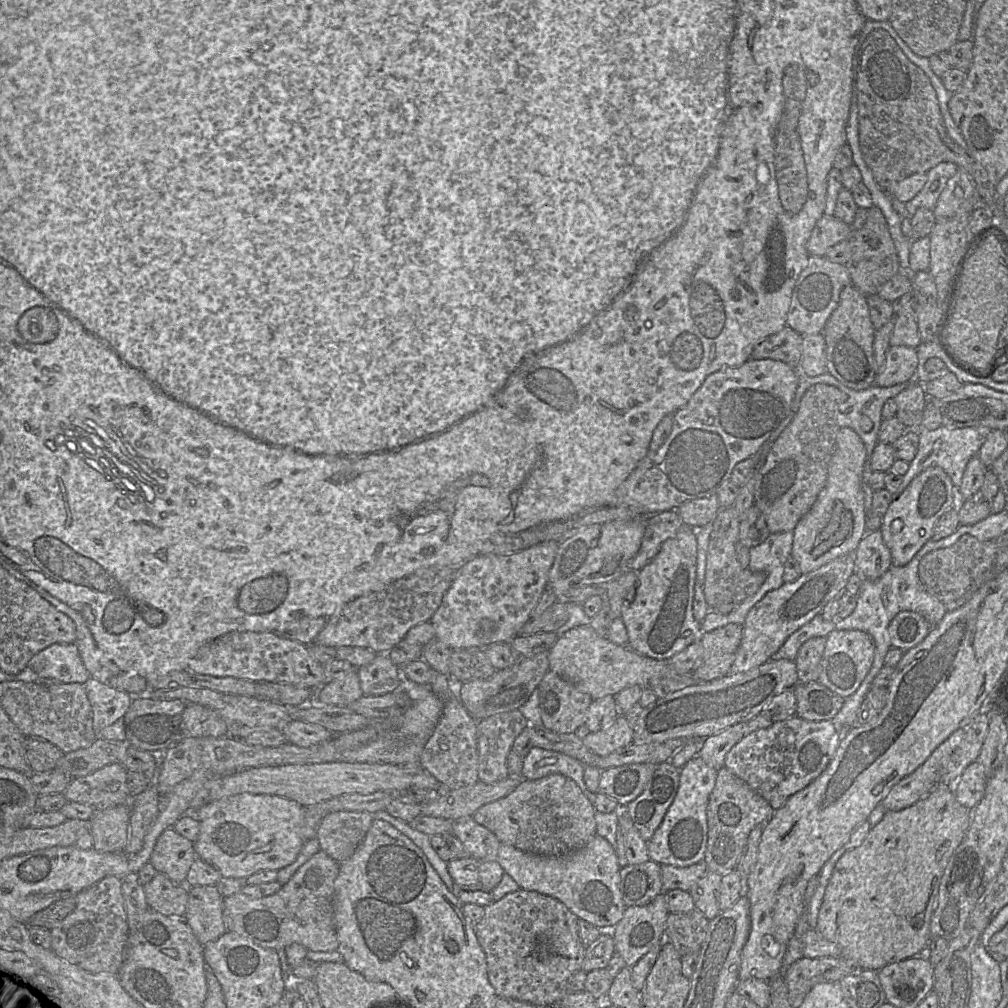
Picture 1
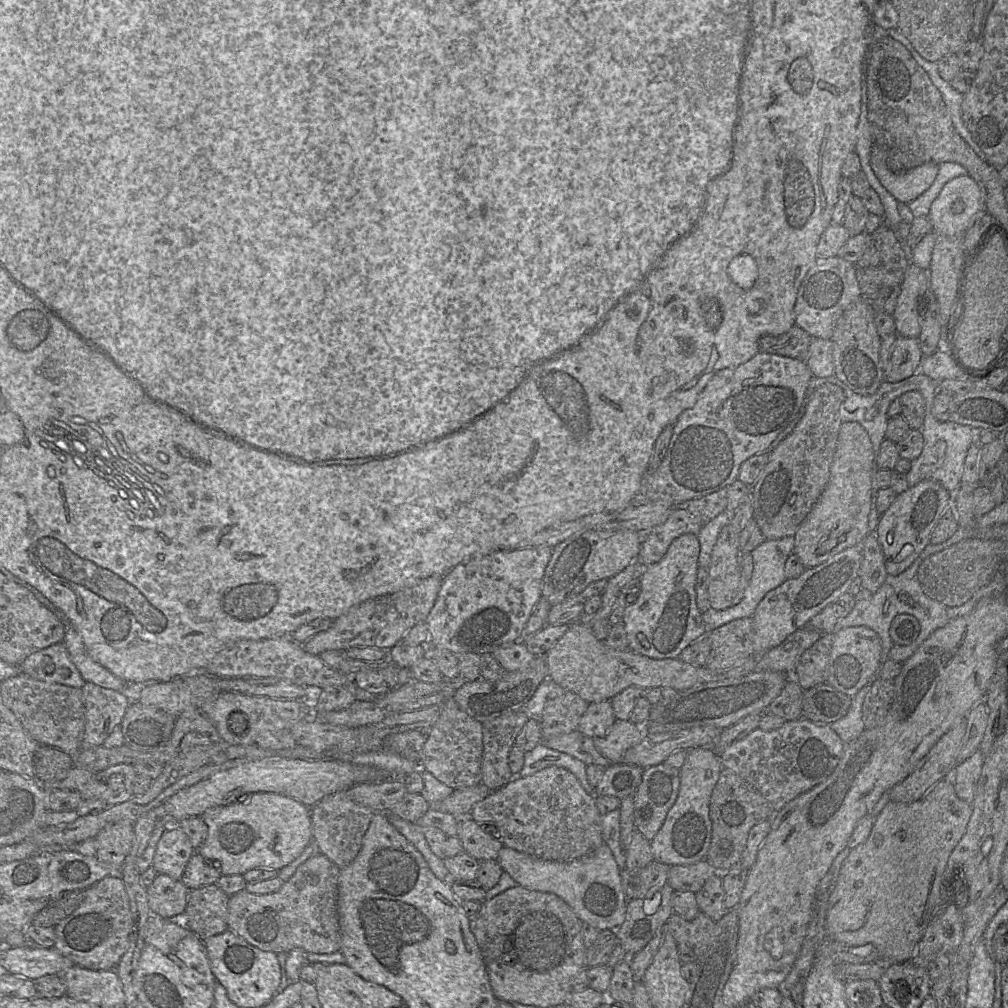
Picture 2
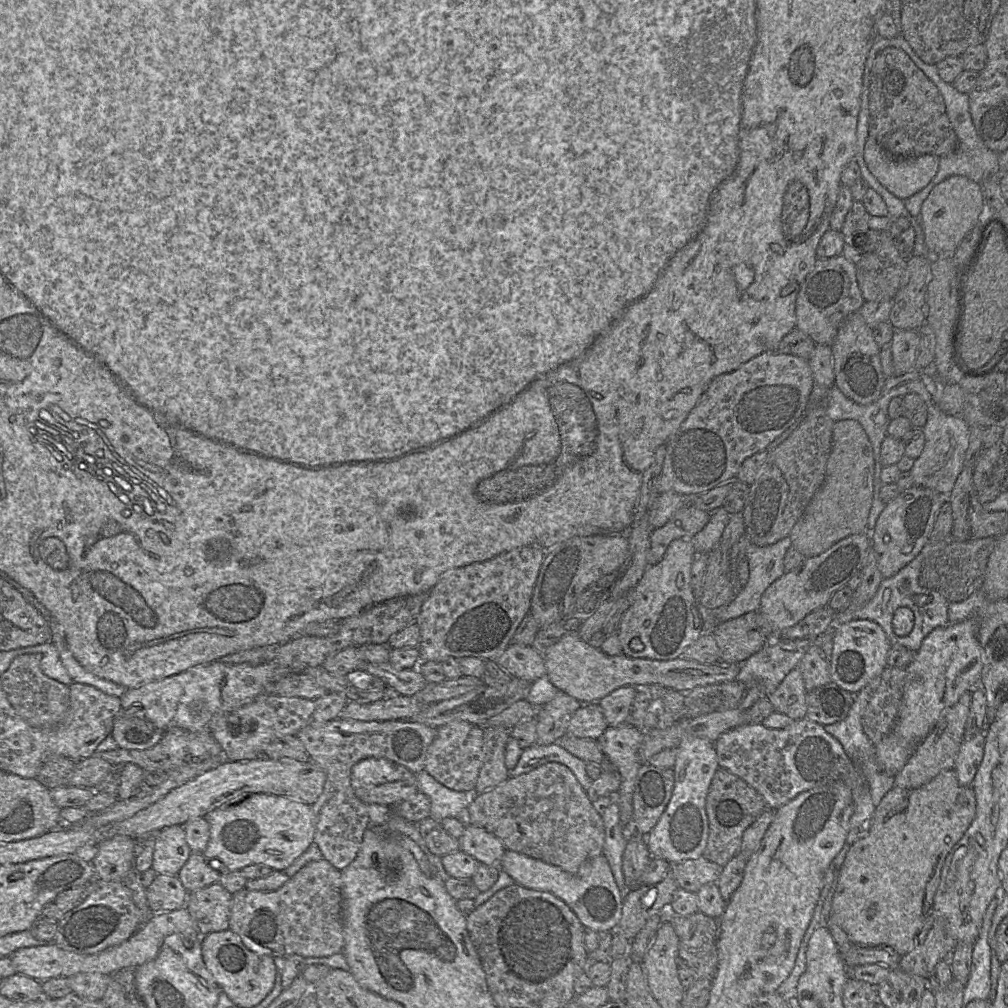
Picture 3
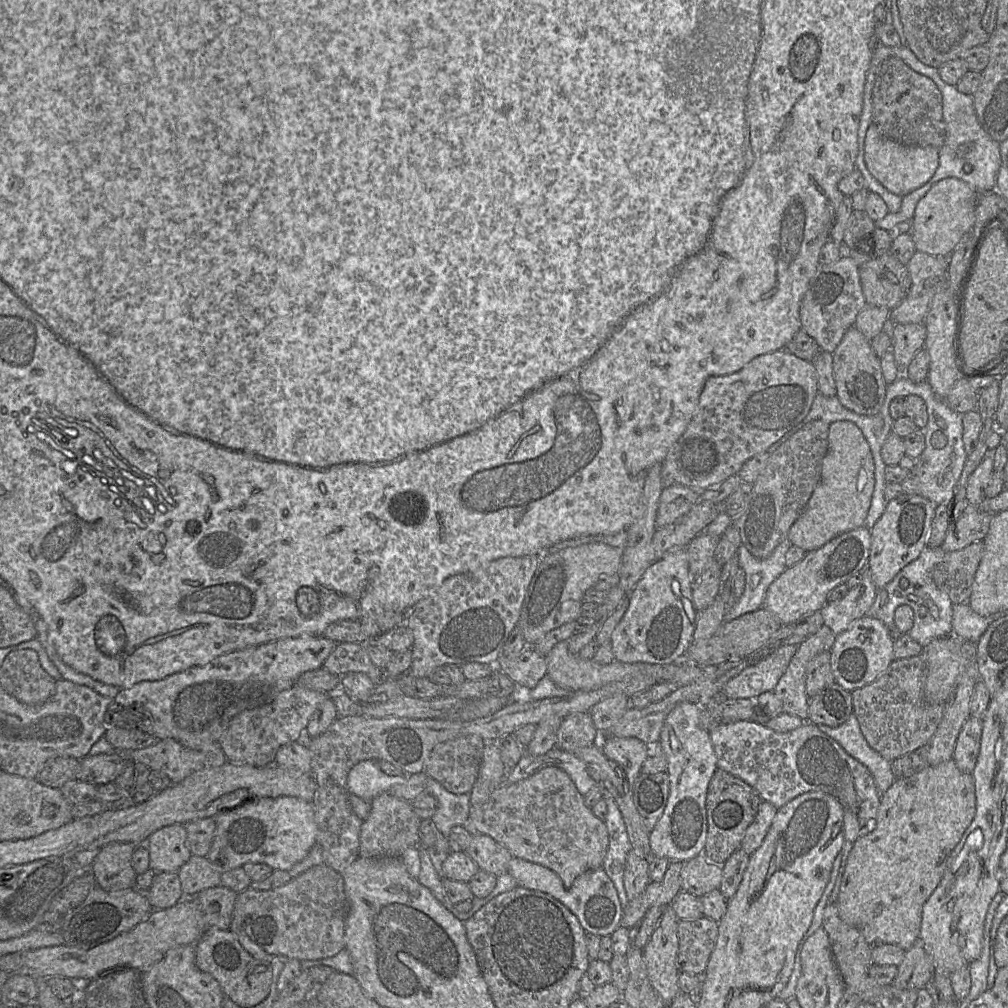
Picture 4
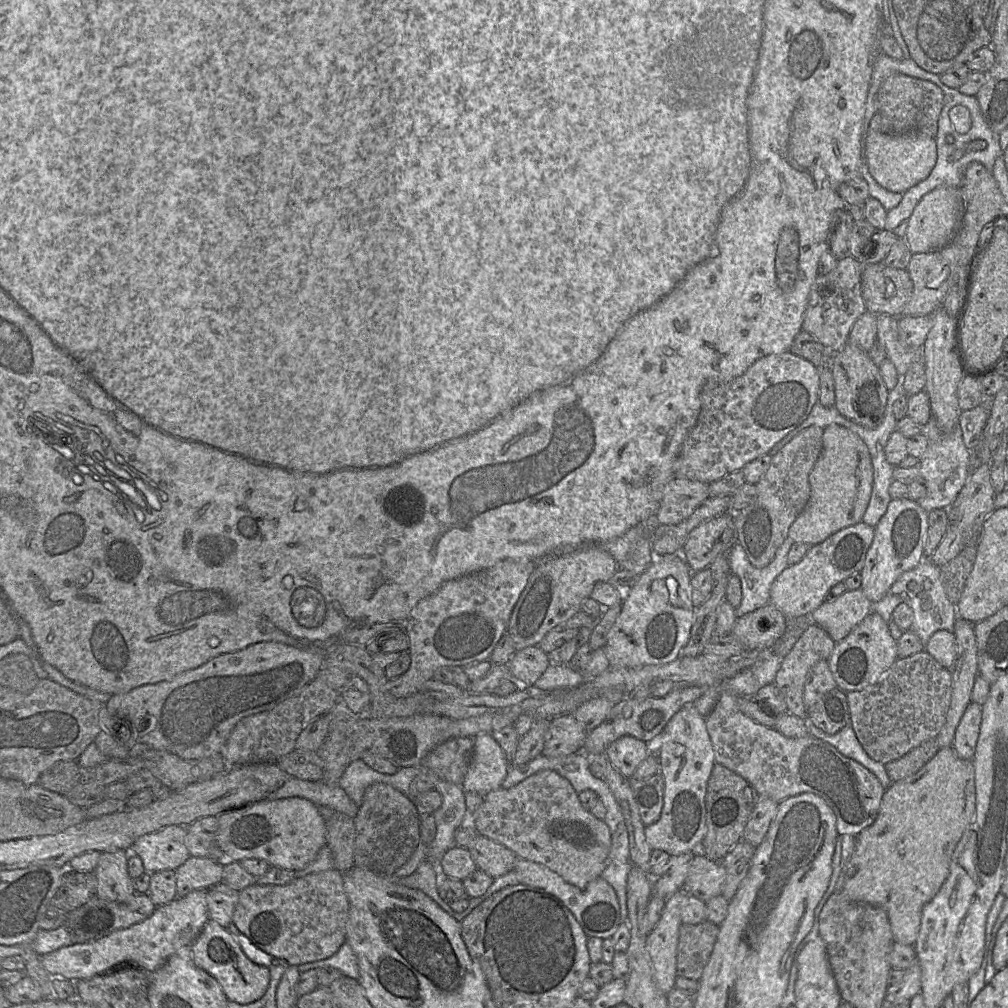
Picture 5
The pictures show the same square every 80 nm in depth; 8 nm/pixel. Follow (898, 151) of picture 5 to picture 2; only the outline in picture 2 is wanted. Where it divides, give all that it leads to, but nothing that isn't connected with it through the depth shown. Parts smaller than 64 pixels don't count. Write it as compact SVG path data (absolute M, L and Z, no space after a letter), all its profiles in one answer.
M871 163L881 185L898 201L910 203L925 192L937 176L939 164L925 163L901 173L888 170L883 163Z

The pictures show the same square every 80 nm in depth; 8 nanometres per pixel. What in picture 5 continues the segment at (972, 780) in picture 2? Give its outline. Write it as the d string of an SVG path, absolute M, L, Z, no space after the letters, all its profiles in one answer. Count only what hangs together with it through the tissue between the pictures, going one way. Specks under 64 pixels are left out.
M970 702L956 728L952 744L955 753L961 759L973 760L981 721L982 705Z

